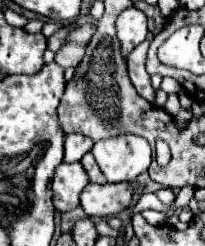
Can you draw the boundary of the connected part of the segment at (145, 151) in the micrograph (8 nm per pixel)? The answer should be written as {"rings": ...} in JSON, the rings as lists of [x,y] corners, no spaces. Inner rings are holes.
{"rings":[[[137,135],[97,141],[91,153],[95,155],[101,173],[107,177],[107,183],[135,181],[151,163],[151,147],[147,139]]]}

